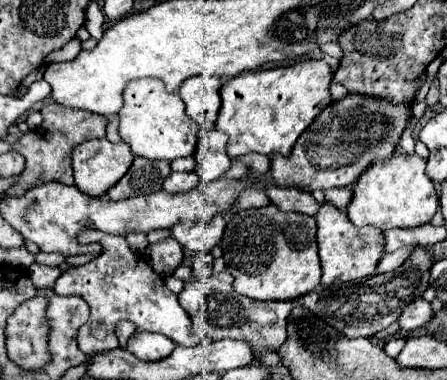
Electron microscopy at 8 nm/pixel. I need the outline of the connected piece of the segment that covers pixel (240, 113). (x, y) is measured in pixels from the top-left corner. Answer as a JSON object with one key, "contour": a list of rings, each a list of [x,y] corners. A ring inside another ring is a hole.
{"contour":[[[308,59],[292,65],[240,73],[228,79],[222,89],[220,117],[216,129],[228,135],[228,155],[242,157],[246,153],[288,155],[292,145],[314,121],[314,117],[332,101],[328,85],[332,81],[332,69],[324,59]]]}

